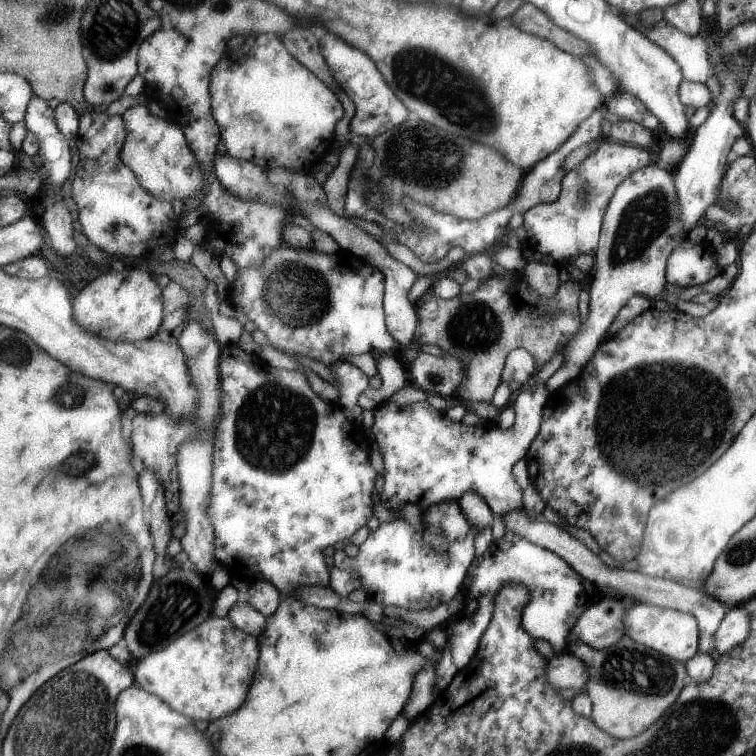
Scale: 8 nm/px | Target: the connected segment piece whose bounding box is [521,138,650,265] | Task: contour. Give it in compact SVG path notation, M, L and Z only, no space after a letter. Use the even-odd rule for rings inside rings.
M599 139L600 144L596 150L593 150L582 162L578 163L578 166L572 168L572 170L566 171L563 179L561 180L561 193L560 196L551 203L540 203L533 206L530 210L527 210L524 214L523 228L526 232L526 240L521 241L521 250L524 258L527 262L546 263L547 265L558 265L562 264L563 260L567 262L574 261L580 254L591 254L593 257L599 248L599 237L602 234L603 218L606 216L607 206L611 202L611 198L615 194L615 190L619 188L623 180L626 180L633 172L644 168L646 165L650 165L650 156L648 156L648 150L644 152L643 148L632 148L632 145L627 145L618 141L610 141Z

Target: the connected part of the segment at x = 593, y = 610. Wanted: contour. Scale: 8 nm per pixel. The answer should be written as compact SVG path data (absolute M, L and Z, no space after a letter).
M600 598L572 627L570 635L595 648L606 648L625 635L624 604L616 598Z

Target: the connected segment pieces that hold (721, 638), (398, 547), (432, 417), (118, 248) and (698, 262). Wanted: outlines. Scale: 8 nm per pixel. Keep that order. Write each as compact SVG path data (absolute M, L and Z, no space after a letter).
M744 604L727 608L726 616L714 637L716 649L720 654L735 649L748 638L751 618L744 608Z
M394 519L369 532L359 546L356 558L344 556L341 550L336 551L335 566L354 571L361 578L361 587L369 598L382 606L398 606L406 610L434 608L461 592L464 576L477 556L474 538L478 529L472 525L464 538L449 541L443 531L430 532L423 527L416 532L404 519Z
M538 382L535 383L530 390L521 391L514 402L513 409L515 410L515 423L507 429L498 426L496 423L487 423L482 422L478 425L466 425L464 422L453 420L448 420L446 422L446 416L442 414L442 412L438 412L438 409L430 405L428 401L424 402L414 402L414 404L405 404L399 405L398 403L386 400L384 403L381 403L380 406L376 406L374 408L375 411L375 422L372 428L373 438L377 442L380 450L380 454L382 455L384 464L385 464L385 473L384 473L384 490L381 494L381 502L386 509L392 511L400 511L400 506L406 503L413 503L417 505L422 513L426 512L428 508L432 505L439 505L441 502L448 502L449 500L459 500L460 497L467 491L477 492L482 498L487 500L487 503L490 505L493 514L498 514L498 516L502 516L504 513L508 511L523 508L523 490L519 483L516 482L515 476L512 474L513 466L518 464L520 460L524 460L527 456L528 449L531 448L532 441L539 434L540 425L543 422L543 408L547 405L547 400L549 397L549 390L547 389L546 383Z
M86 111L79 114L79 129L77 130L77 136L80 137L80 166L82 166L82 170L78 170L74 177L74 184L76 187L72 191L74 196L74 202L77 204L78 208L78 216L79 220L77 223L77 227L84 230L85 236L90 240L91 244L95 244L98 248L102 248L104 252L108 252L108 254L116 254L118 257L122 256L134 256L134 258L138 258L138 256L145 255L150 249L150 236L152 236L152 232L156 230L156 226L158 224L162 224L166 218L168 218L168 214L172 212L172 203L166 202L162 199L157 199L155 196L152 196L152 193L148 192L142 184L139 182L139 178L132 172L131 167L122 161L122 148L126 142L127 138L127 125L124 122L123 115L109 115L105 112L96 112Z
M684 238L667 258L667 282L683 289L706 284L722 271L718 260L718 248L710 241L696 244Z

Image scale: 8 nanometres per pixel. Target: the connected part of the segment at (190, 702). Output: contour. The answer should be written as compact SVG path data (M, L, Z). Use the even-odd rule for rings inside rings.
M208 617L162 652L132 662L136 684L167 702L193 721L216 720L234 714L246 700L259 660L259 641L226 617Z

